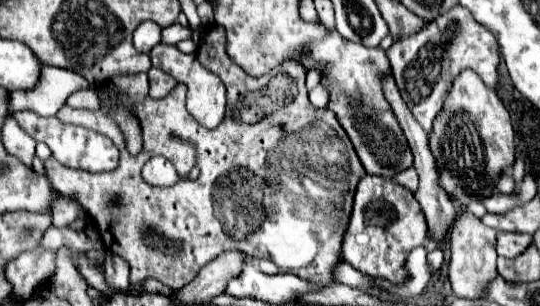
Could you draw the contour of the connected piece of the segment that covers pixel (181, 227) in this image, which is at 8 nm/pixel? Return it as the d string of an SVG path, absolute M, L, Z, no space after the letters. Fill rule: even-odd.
M220 25L204 29L204 41L198 45L196 57L202 63L202 67L206 67L208 71L212 71L222 79L228 93L226 115L216 129L200 127L186 111L186 87L182 83L178 83L166 97L150 99L146 73L115 77L105 85L99 86L101 105L98 111L74 109L70 105L64 105L56 117L64 123L82 125L86 129L94 129L110 137L120 151L118 167L106 173L90 173L82 169L70 169L66 165L60 165L54 157L50 157L44 161L48 179L64 195L74 195L80 199L80 203L94 219L106 249L118 253L130 263L132 283L154 277L160 283L168 285L170 289L182 289L186 283L190 283L190 279L194 279L194 275L198 275L198 271L208 261L216 259L220 253L230 249L244 251L248 257L254 259L270 259L282 273L294 273L314 283L330 283L332 267L340 261L340 245L352 209L352 195L356 193L358 181L366 175L352 143L348 141L348 135L344 133L342 125L338 123L332 111L328 109L316 111L310 105L308 89L306 89L306 69L302 67L302 63L286 59L282 67L274 67L270 73L262 77L246 75L246 71L240 71L240 67L234 65L232 59L226 55L226 35L224 35L224 27ZM110 87L114 87L120 93L120 102L128 107L137 119L140 119L144 149L138 157L132 157L126 151L122 131L106 115L108 109L106 99ZM300 123L302 125L312 123L314 131L310 129L310 139L298 137L302 135L302 131L306 131L304 127L300 129ZM156 155L162 155L174 163L180 175L180 181L174 187L154 187L142 179L140 175L142 165ZM114 195L120 197L120 205L116 207L110 205L110 199ZM106 231L112 243L106 241ZM148 235L164 237L164 241L172 245L170 253L144 247L144 239Z

